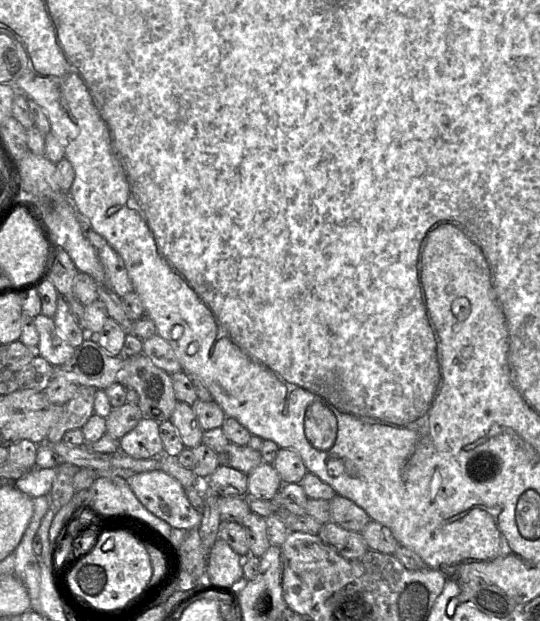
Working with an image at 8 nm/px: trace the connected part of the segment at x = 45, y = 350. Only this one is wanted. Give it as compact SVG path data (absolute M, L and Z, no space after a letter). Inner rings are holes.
M39 314L34 317L34 322L39 335L36 354L46 359L53 366L67 362L72 357L75 347L65 341L53 318Z

